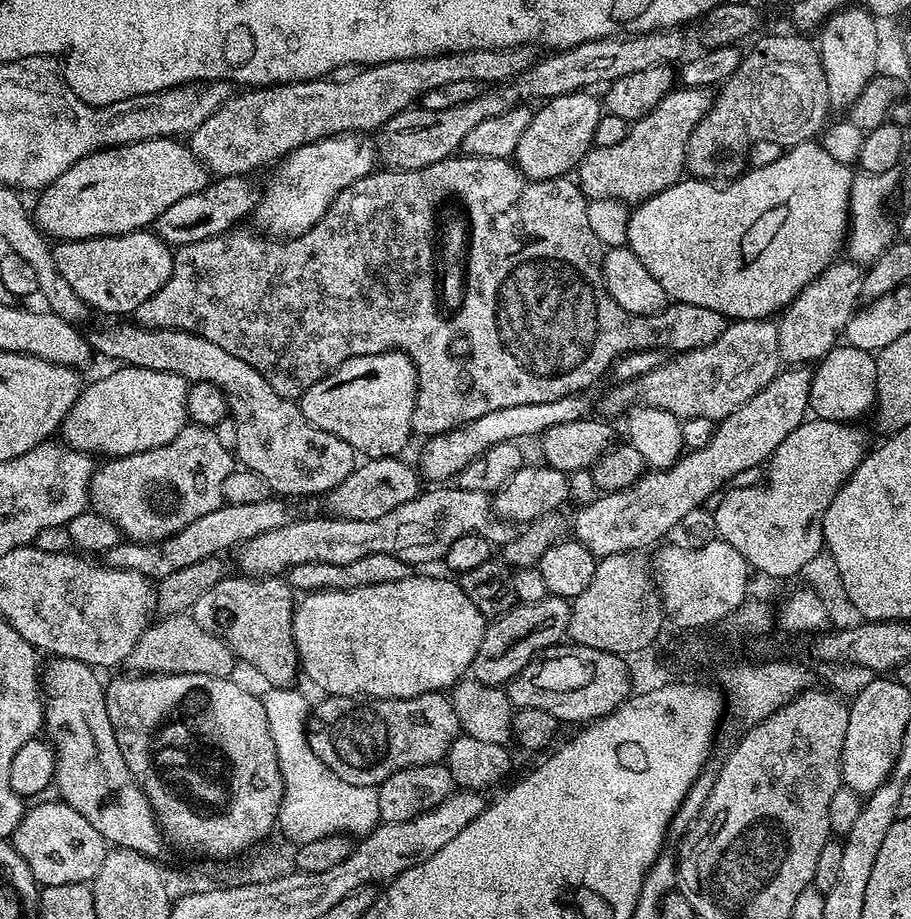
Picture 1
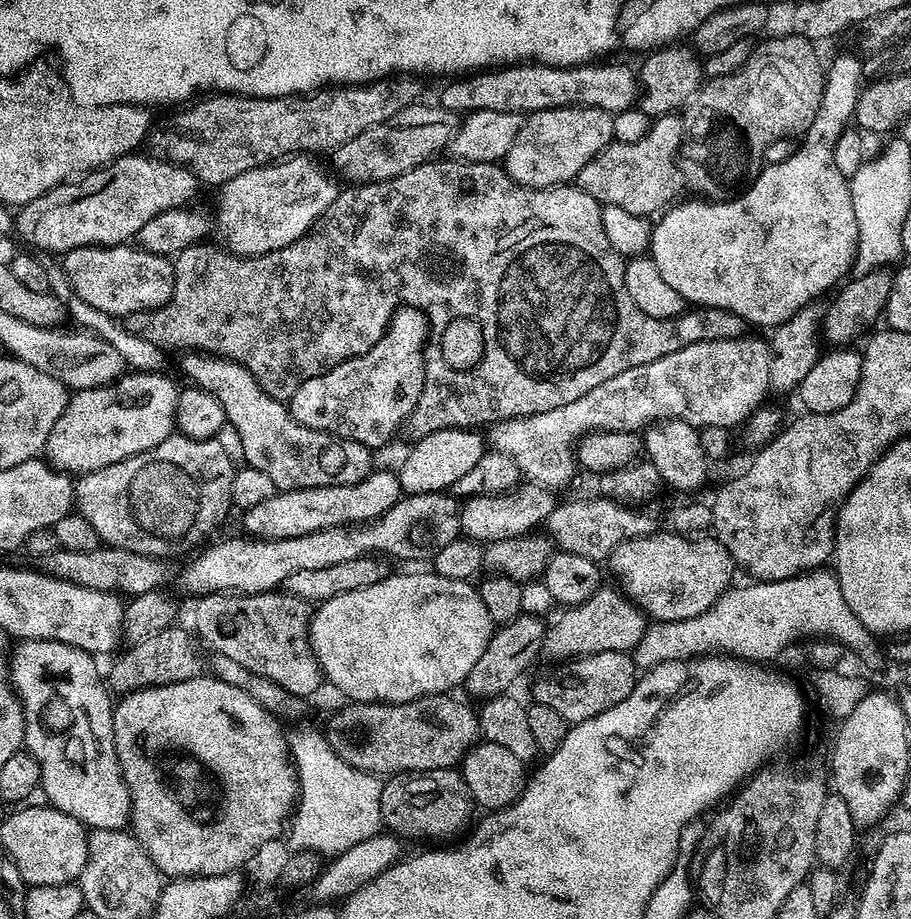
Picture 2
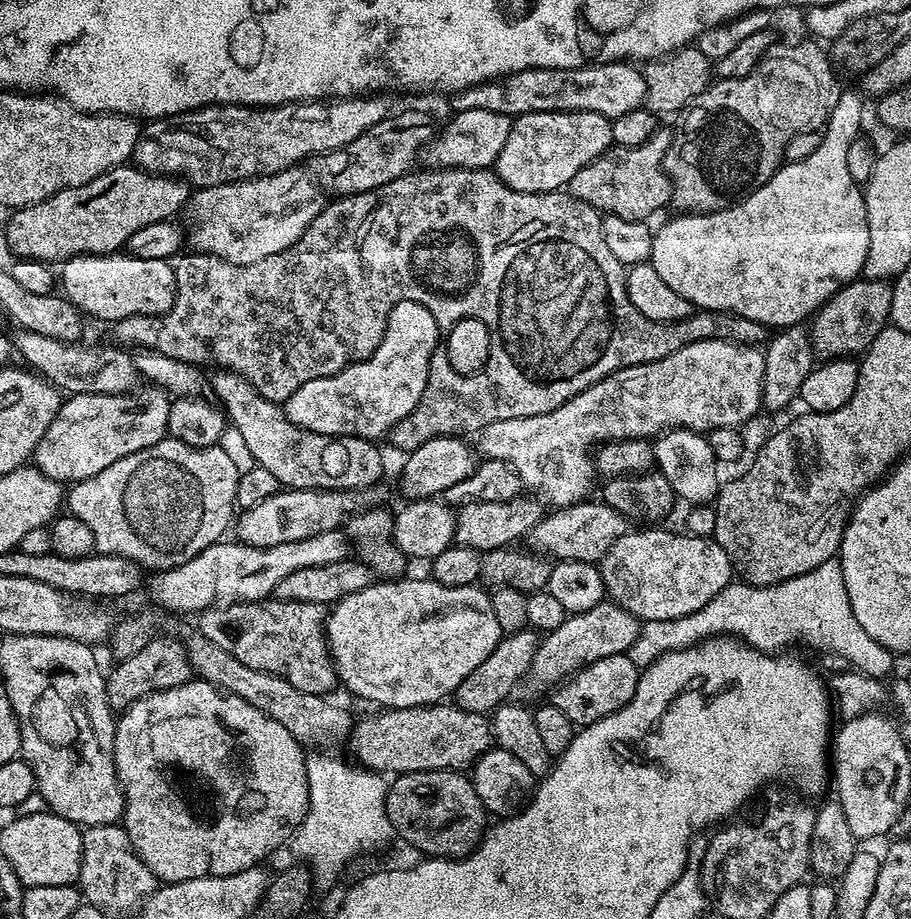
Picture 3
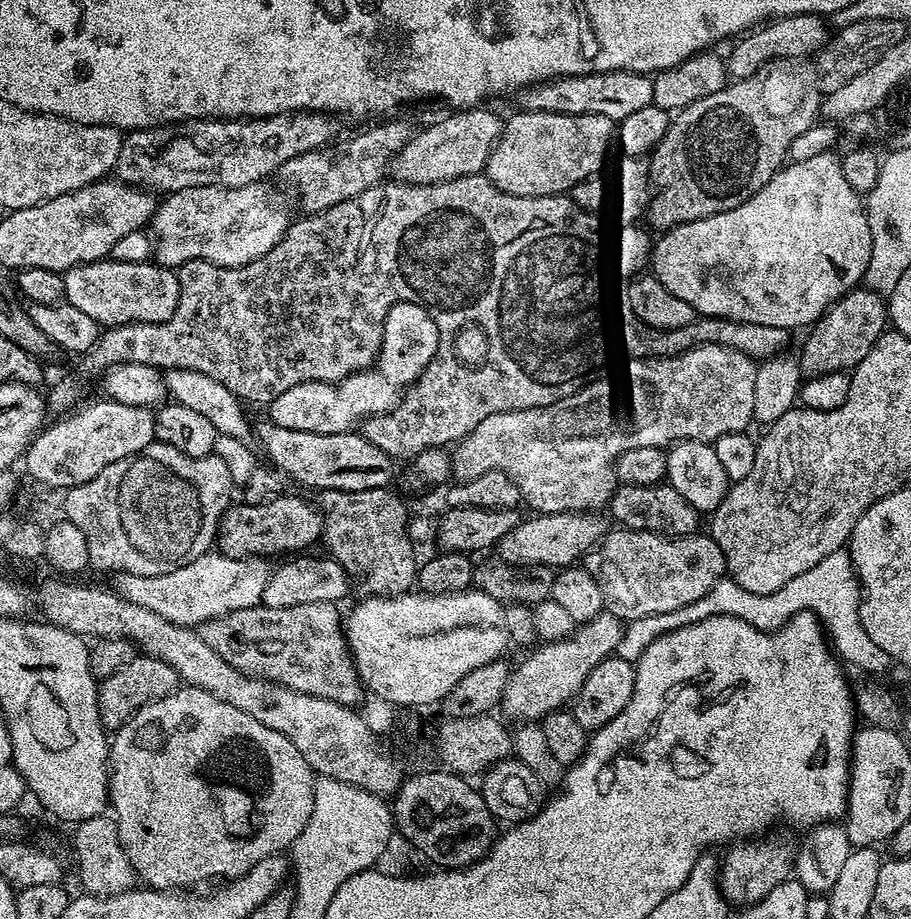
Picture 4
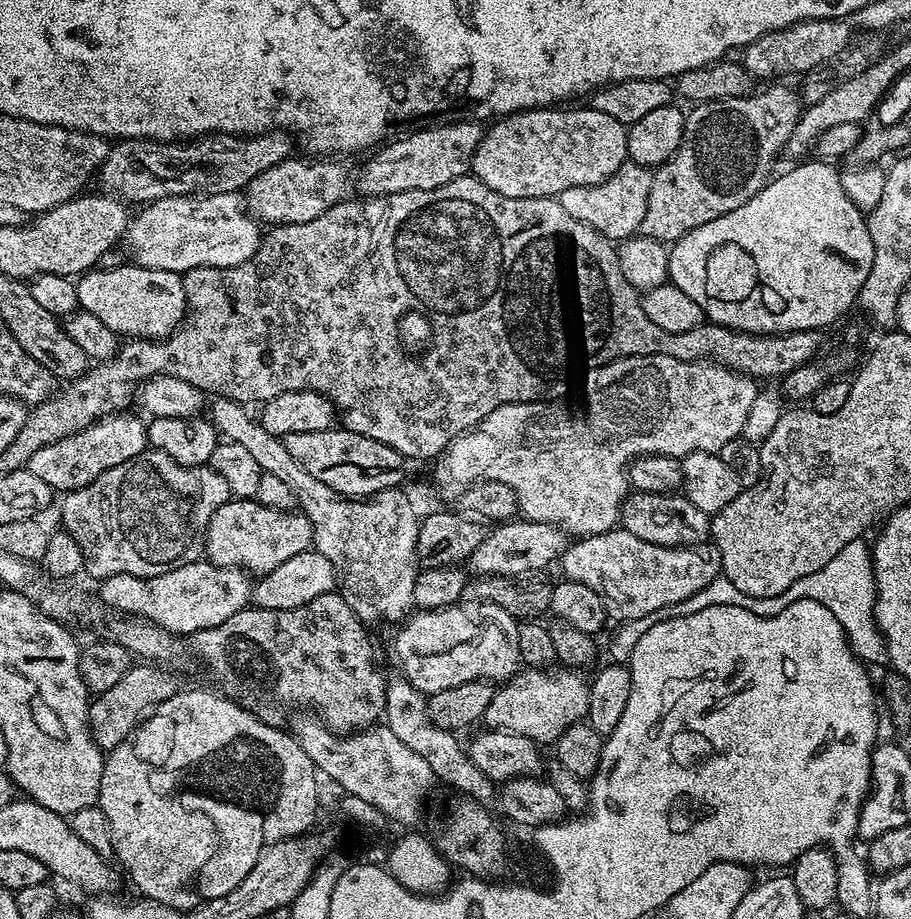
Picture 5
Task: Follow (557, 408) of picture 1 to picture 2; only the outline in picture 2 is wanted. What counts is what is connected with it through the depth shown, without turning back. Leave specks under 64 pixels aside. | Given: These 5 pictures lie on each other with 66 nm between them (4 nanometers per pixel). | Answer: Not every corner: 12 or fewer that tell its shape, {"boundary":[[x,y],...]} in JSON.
{"boundary":[[472,428],[419,437],[397,469],[401,491],[451,489],[486,451]]}

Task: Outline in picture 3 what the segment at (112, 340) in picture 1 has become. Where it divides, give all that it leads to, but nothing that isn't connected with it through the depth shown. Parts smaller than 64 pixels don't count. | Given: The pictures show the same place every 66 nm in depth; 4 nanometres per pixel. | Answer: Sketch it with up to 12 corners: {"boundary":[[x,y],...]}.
{"boundary":[[244,377],[210,392],[285,489],[367,488],[377,445],[302,430]]}

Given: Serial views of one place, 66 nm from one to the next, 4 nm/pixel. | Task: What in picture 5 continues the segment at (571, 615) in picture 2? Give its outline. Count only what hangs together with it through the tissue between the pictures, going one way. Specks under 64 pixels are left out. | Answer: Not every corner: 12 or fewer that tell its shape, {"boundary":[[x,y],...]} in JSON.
{"boundary":[[525,667],[486,706],[492,730],[551,745],[587,717],[583,671]]}

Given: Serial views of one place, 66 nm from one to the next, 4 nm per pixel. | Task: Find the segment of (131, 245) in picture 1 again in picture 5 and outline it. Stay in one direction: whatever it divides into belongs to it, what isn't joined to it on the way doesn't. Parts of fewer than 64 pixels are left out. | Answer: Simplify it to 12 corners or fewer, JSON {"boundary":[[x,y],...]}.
{"boundary":[[95,267],[78,302],[124,338],[184,322],[181,273]]}

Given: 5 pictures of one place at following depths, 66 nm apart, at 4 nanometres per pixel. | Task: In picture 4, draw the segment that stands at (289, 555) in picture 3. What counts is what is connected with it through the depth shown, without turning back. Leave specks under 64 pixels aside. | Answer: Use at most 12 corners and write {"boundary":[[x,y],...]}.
{"boundary":[[209,550],[170,574],[121,575],[124,599],[199,626],[257,607],[262,556]]}

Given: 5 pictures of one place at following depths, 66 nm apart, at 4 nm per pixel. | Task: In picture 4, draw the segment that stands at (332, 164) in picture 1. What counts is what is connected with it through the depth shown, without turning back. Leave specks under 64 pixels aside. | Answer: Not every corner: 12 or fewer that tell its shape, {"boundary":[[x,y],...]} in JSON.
{"boundary":[[267,183],[167,193],[155,263],[237,268],[290,217]]}

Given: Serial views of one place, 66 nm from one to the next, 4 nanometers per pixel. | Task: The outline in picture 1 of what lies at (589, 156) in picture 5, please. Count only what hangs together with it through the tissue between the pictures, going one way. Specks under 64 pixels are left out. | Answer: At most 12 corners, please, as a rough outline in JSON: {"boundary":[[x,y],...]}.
{"boundary":[[588,90],[533,111],[514,153],[529,180],[569,175],[594,146]]}

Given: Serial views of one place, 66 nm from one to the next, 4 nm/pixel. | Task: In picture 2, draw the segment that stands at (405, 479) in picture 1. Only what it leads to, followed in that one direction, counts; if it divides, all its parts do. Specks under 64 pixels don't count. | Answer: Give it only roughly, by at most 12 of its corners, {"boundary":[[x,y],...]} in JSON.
{"boundary":[[395,471],[277,491],[243,513],[249,537],[294,538],[378,519],[402,498]]}

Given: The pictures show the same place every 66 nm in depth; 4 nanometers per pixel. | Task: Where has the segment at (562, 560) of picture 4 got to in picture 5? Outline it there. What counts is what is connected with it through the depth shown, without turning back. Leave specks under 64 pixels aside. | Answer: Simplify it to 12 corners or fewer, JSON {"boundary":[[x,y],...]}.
{"boundary":[[517,518],[485,535],[466,561],[476,576],[540,574],[569,537]]}

